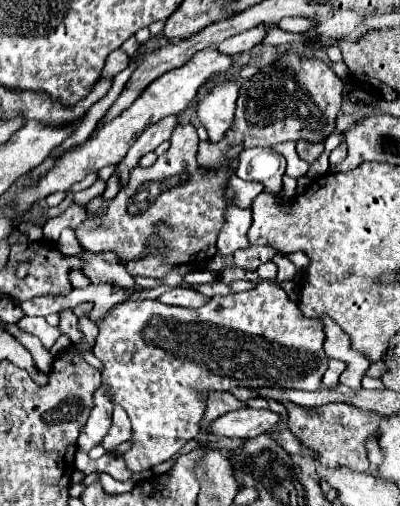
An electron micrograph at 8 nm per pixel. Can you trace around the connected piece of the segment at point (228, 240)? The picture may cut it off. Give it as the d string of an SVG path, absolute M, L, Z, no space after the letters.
M228 204L226 218L228 222L218 234L218 254L220 256L230 256L230 252L250 246L250 242L246 240L246 232L250 230L250 224L252 224L250 208L242 210L242 208Z

